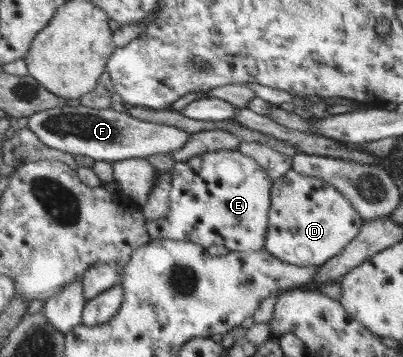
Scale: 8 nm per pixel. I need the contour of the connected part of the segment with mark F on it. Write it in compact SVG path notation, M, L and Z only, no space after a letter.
M83 105L54 107L34 113L28 117L28 128L48 147L72 153L73 156L85 155L86 158L95 159L95 162L119 162L158 154L173 154L184 147L190 135L174 126L139 120L126 111Z

